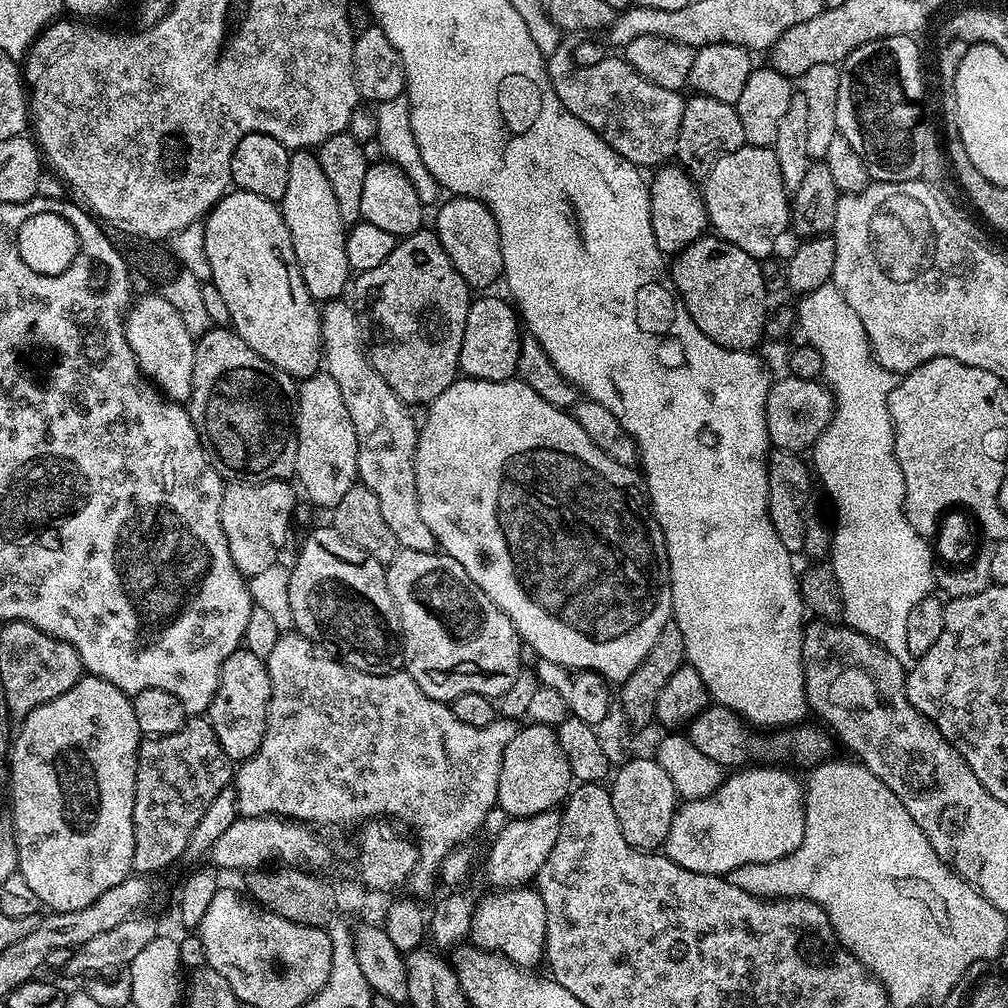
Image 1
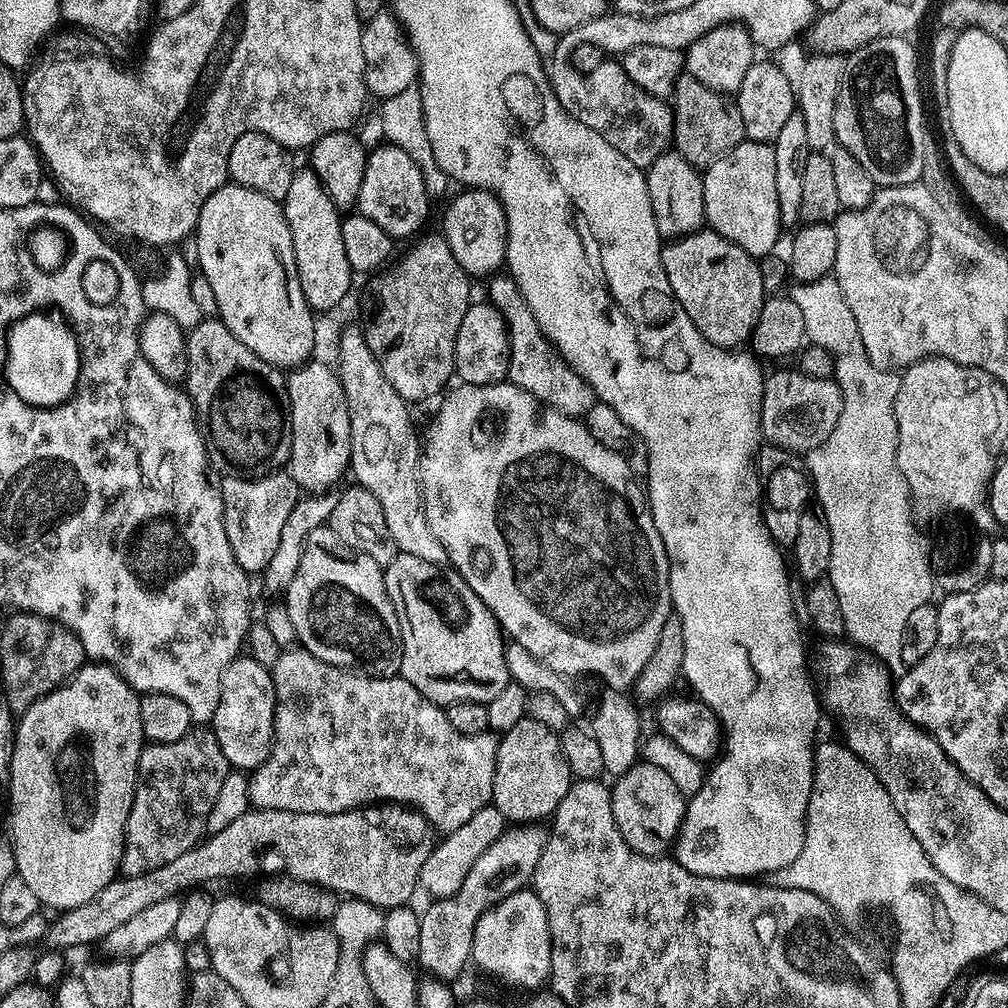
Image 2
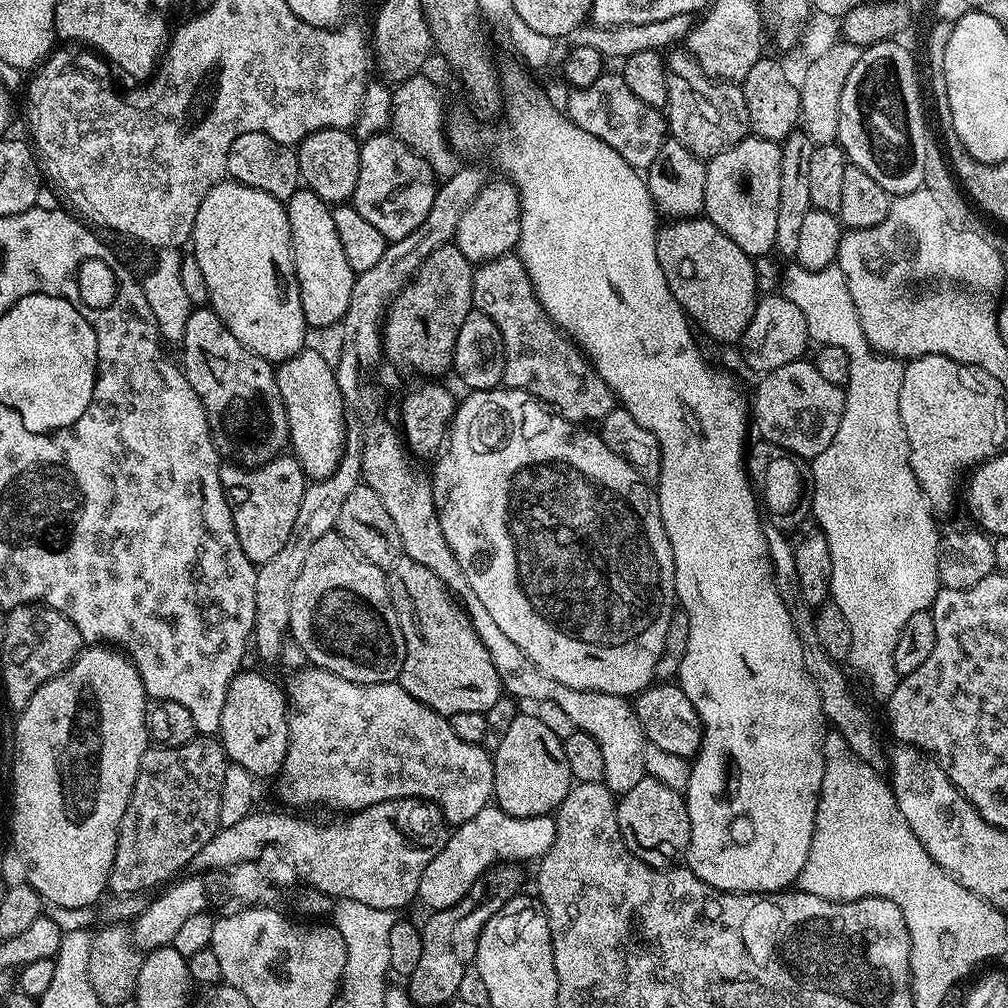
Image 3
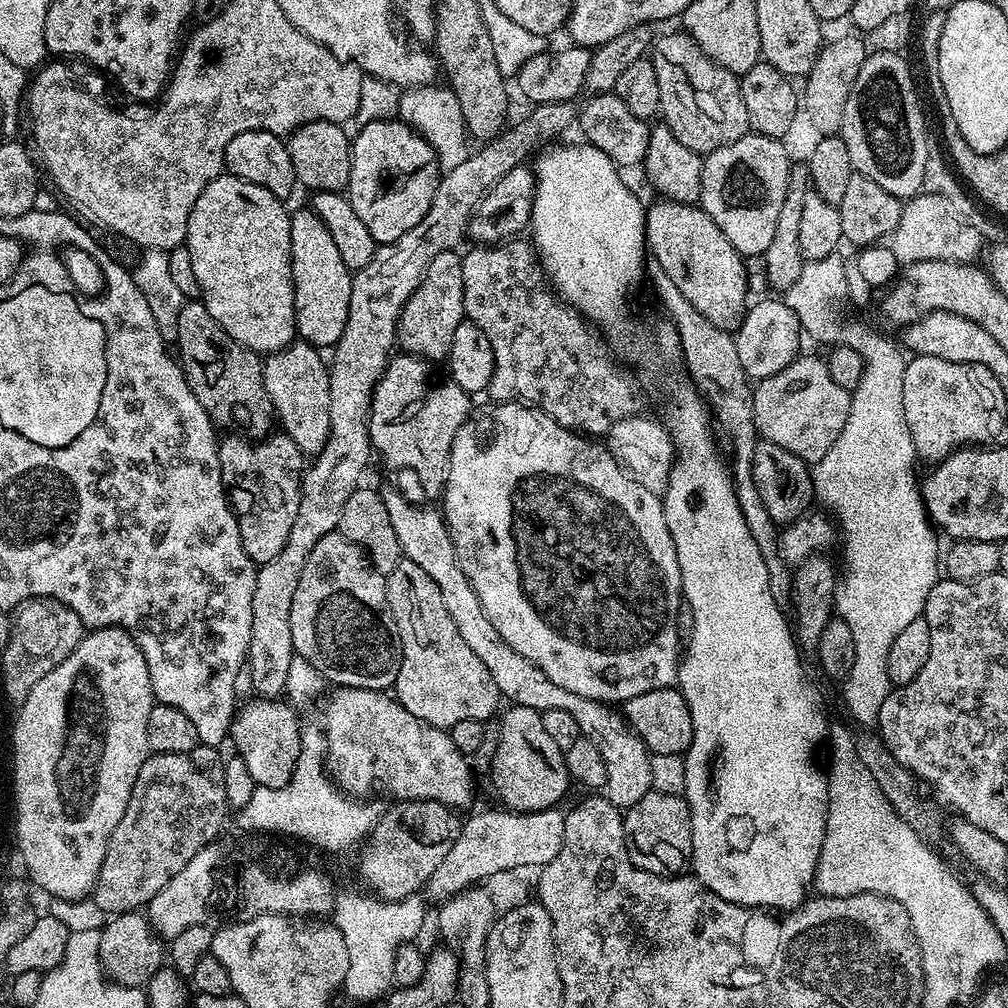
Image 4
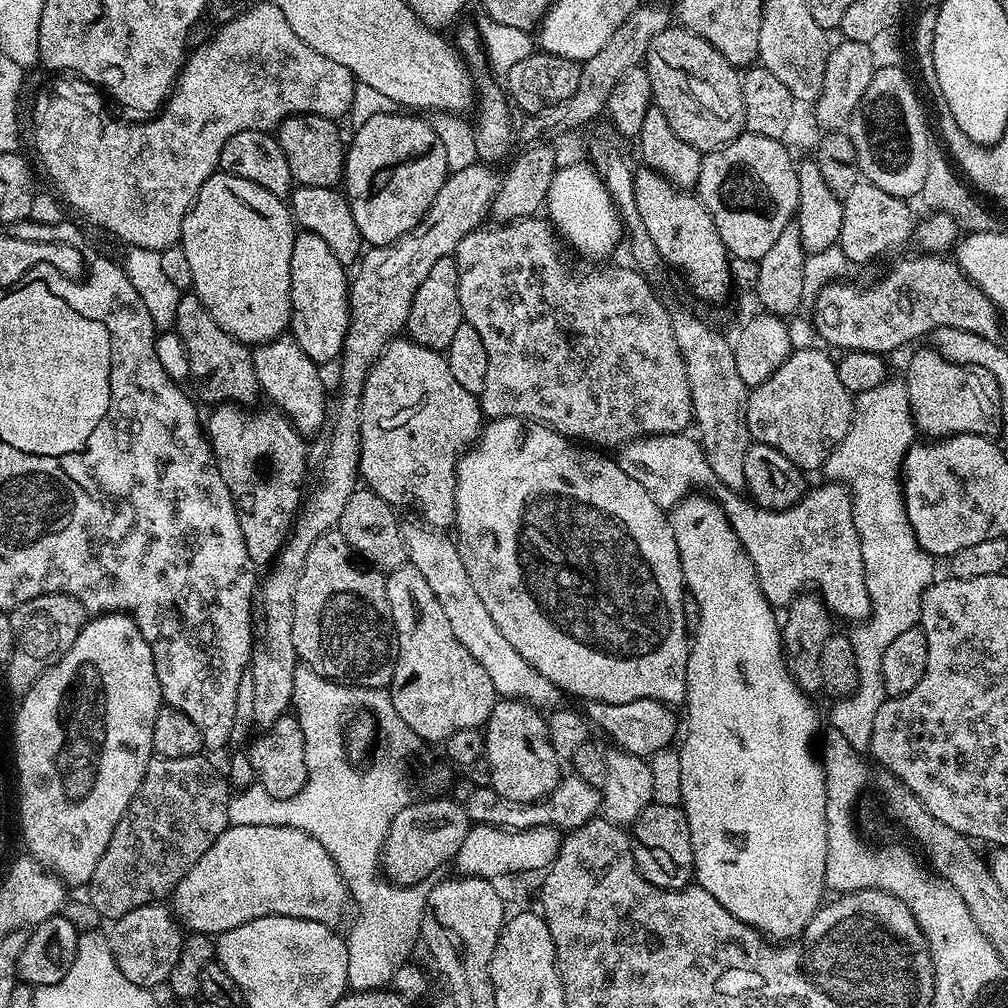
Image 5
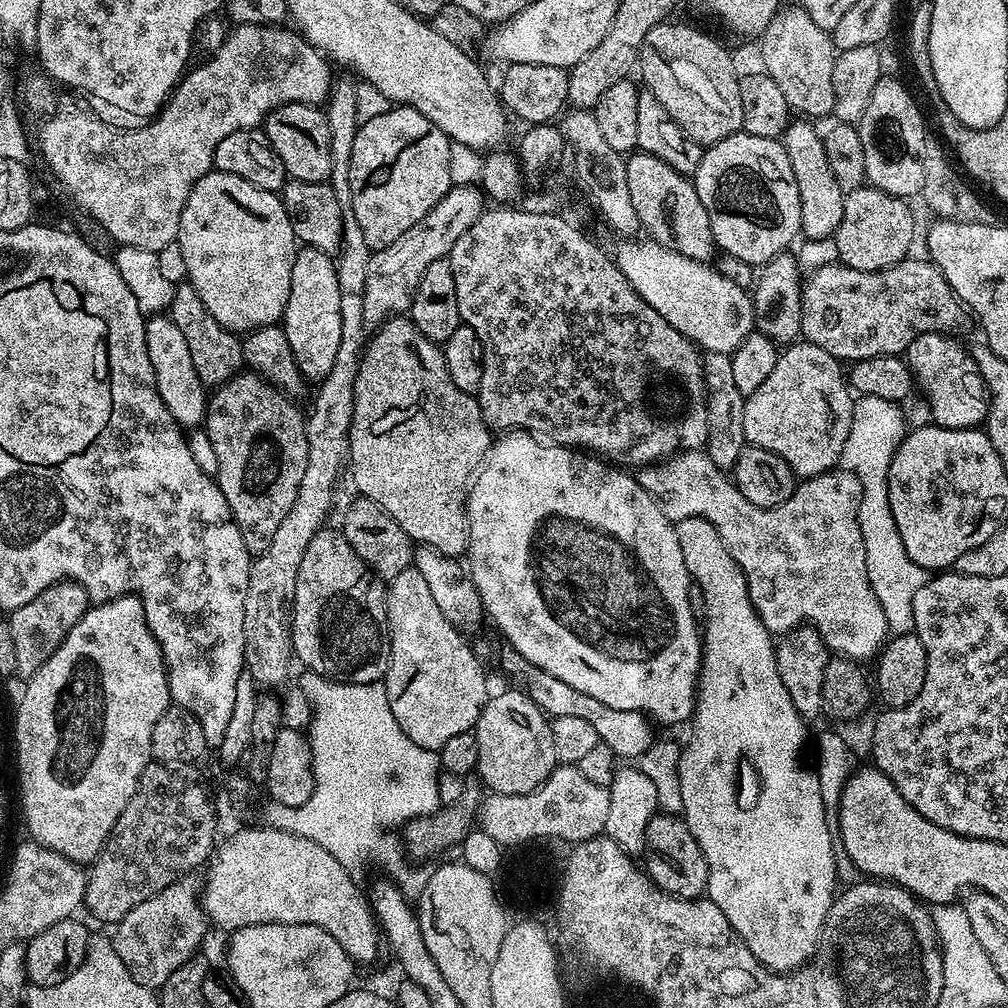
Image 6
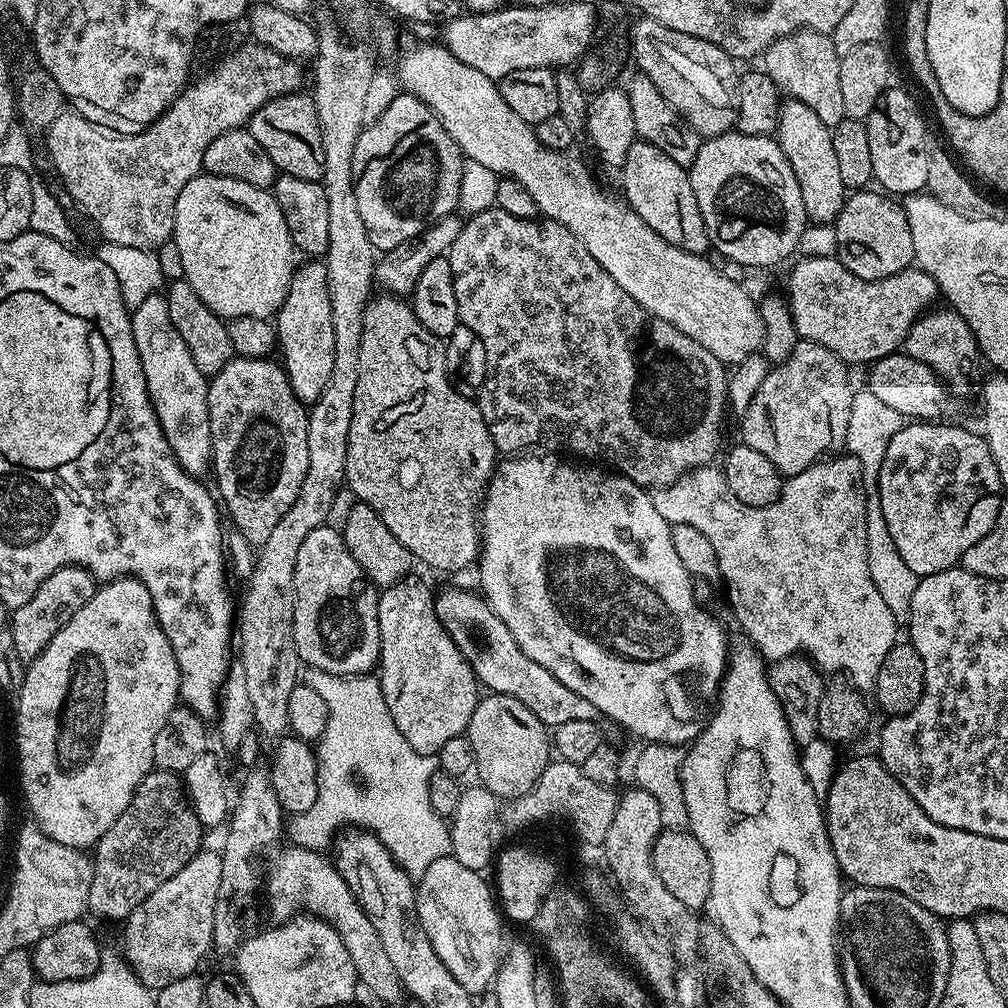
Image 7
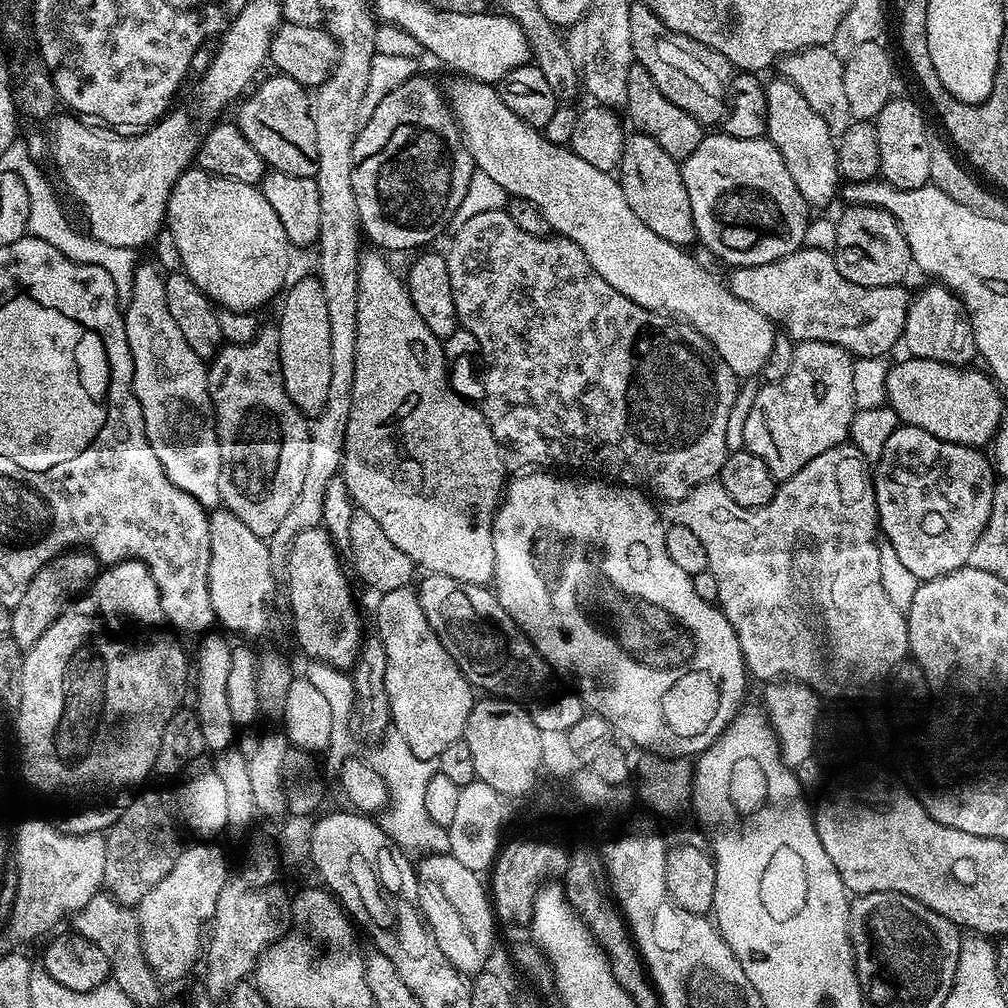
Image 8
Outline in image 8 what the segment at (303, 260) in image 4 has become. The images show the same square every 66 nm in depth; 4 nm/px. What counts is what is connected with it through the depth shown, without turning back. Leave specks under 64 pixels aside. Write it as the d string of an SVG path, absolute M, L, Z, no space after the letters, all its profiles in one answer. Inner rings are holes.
M315 275L294 280L292 289L290 284L283 293L284 305L280 308L278 323L282 382L296 409L305 417L315 418L322 406L326 406L326 393L330 390L330 313L326 311L326 294L322 294Z

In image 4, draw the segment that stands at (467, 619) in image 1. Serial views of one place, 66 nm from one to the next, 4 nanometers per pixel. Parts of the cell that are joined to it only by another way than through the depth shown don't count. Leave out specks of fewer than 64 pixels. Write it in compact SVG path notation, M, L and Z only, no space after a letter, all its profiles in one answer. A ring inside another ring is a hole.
M401 558L398 566L394 566L394 570L387 573L386 579L388 605L393 616L396 617L396 632L400 636L402 650L402 662L394 685L395 699L399 700L406 710L410 710L414 718L423 720L424 723L435 728L451 730L454 722L491 721L502 704L498 686L494 686L494 678L490 678L490 670L486 670L486 666L474 654L474 650L466 646L462 634L458 634L454 626L454 618L450 618L450 613L446 610L446 602L442 602L442 593L438 591L438 586L434 586L430 574L426 574L426 570L422 570L416 563Z

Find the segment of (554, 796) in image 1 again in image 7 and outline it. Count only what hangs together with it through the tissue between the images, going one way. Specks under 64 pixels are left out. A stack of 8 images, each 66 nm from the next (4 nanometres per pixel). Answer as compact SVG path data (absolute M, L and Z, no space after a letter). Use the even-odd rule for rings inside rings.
M495 694L481 695L476 701L474 714L470 714L466 735L470 738L470 746L474 746L474 758L476 759L474 772L475 775L480 775L479 783L504 802L518 799L519 796L531 791L550 761L549 729L538 718L534 718L534 714L530 714L530 710L526 710L526 706L518 702L518 698Z

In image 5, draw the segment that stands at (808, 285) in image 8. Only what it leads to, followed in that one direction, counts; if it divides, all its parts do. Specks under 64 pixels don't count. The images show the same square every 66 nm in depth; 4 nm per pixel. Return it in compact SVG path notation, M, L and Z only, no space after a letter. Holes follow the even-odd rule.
M940 254L919 255L913 260L904 260L901 264L894 265L881 280L874 281L869 288L859 288L856 284L838 284L839 282L825 284L811 301L812 324L816 327L817 334L825 340L823 343L829 349L889 354L919 336L927 337L935 328L957 328L978 334L985 340L999 341L1002 323L1000 313L994 302L990 302L990 298L986 298L986 294L982 294L982 290L978 290L978 286L957 266L955 259Z

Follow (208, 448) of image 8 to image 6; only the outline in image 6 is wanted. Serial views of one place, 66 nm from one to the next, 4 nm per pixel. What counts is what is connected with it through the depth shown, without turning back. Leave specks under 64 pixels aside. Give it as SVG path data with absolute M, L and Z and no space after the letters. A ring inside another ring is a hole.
M156 314L146 323L146 354L150 354L150 366L154 366L154 378L156 379L156 389L166 402L170 414L176 419L181 429L199 429L204 422L206 411L206 385L198 378L198 370L194 370L194 358L190 358L190 349L186 346L186 338L178 326L174 326L171 315Z

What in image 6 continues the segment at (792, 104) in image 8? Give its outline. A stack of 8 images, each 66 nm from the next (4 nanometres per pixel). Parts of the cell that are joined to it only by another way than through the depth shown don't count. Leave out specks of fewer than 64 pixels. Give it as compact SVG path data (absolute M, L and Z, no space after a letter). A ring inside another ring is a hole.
M796 118L784 130L782 143L790 158L790 170L794 170L794 182L798 182L798 198L802 198L802 222L800 231L807 239L835 237L838 222L842 222L845 192L838 186L830 171L826 158L824 137L816 132L815 123L804 118Z

